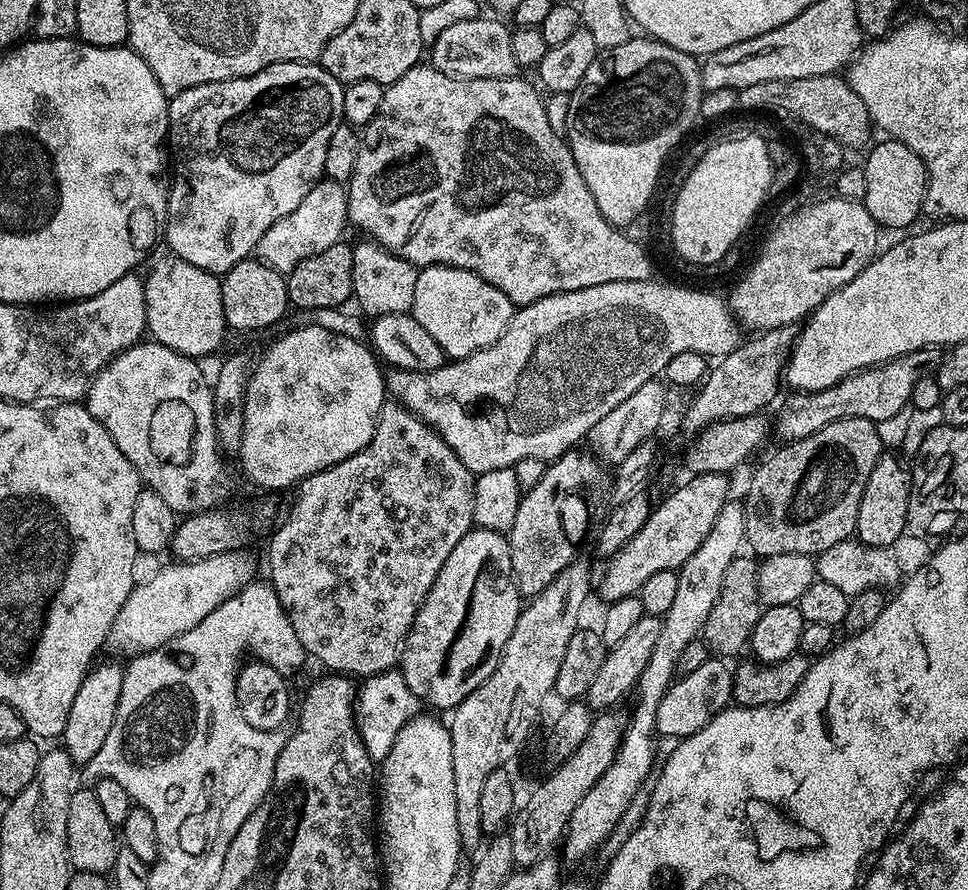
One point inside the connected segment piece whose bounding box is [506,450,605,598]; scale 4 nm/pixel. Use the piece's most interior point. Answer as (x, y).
(540, 548)

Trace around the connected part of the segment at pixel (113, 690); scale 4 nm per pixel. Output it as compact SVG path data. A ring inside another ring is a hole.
M100 664L84 677L82 686L78 686L78 695L70 705L70 715L66 718L62 747L72 759L73 765L86 766L102 750L106 737L110 734L110 726L114 726L114 714L118 710L118 694L122 694L122 678L124 668L116 664Z

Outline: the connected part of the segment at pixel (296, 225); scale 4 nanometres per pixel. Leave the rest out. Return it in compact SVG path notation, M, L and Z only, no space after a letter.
M322 178L296 209L290 210L286 218L274 222L274 226L262 234L255 255L274 270L287 274L298 266L298 262L306 262L306 258L314 258L314 254L322 254L322 250L330 250L330 246L341 243L345 239L344 227L347 229L349 224L345 185Z

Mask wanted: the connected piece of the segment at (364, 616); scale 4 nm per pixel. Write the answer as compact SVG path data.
M386 402L380 407L380 417L376 419L374 434L368 445L358 450L358 454L300 481L295 489L296 497L292 500L288 517L285 520L283 517L271 533L267 579L272 589L277 592L278 602L281 603L290 626L294 628L299 642L312 660L314 658L318 663L325 664L329 673L349 678L367 678L397 667L404 640L408 637L408 631L412 628L426 594L430 594L430 586L434 586L434 578L438 578L438 570L442 570L442 562L450 558L450 550L454 550L454 546L458 546L458 542L462 542L464 535L474 527L472 519L475 485L476 476L466 466L462 466L462 458L458 458L458 454L454 454L454 450L446 446L444 439L427 422L418 419L410 409L399 402Z

